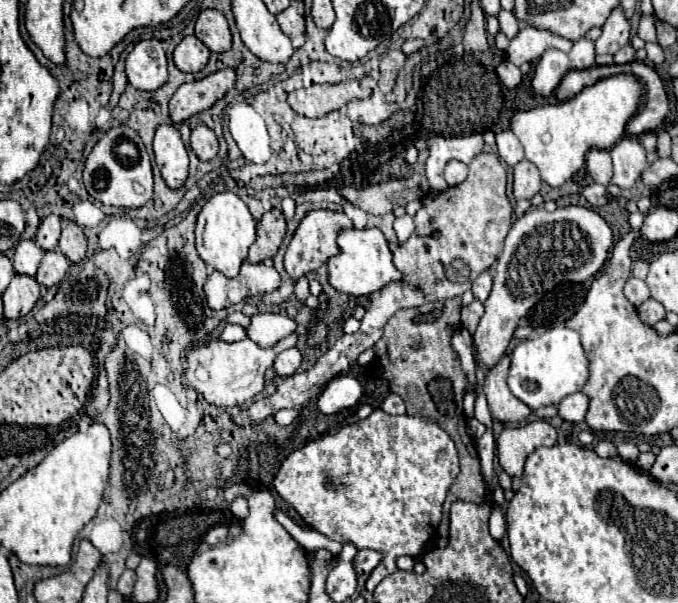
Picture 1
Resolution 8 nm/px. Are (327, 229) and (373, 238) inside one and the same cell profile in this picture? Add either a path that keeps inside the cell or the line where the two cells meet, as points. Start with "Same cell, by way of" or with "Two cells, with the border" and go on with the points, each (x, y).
Two cells, with the border (326, 264), (330, 256), (337, 255), (338, 253), (338, 245), (336, 242), (338, 232), (341, 232), (343, 229), (346, 228), (353, 228)

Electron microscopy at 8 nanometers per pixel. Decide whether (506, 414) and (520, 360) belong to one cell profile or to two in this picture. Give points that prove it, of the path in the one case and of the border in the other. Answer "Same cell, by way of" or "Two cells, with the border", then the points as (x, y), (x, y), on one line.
Two cells, with the border (510, 357), (510, 369), (508, 372), (509, 389), (517, 399), (526, 403), (526, 406), (529, 406), (533, 411)

